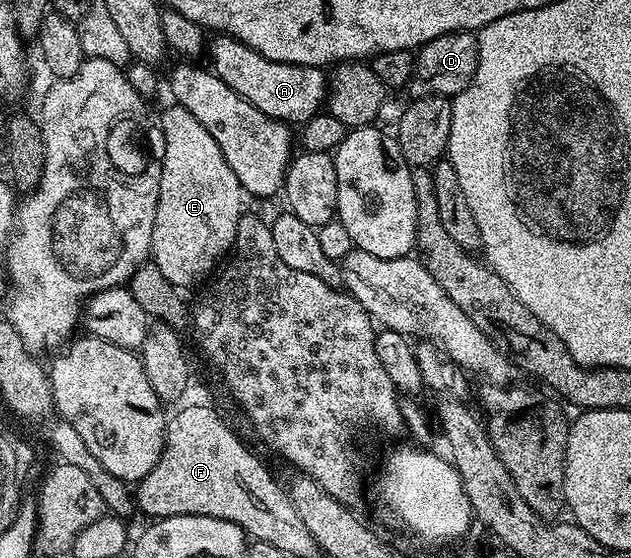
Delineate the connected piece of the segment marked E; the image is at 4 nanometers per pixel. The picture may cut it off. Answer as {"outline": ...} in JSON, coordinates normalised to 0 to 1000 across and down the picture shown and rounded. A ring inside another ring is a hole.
{"outline":[[[271,186],[254,210],[250,229],[260,242],[263,269],[250,305],[252,353],[244,385],[244,414],[239,418],[239,466],[244,475],[284,518],[314,509],[344,480],[342,470],[365,452],[376,421],[376,403],[384,394],[387,344],[377,317],[352,278],[350,265],[334,247],[326,228],[287,188]]]}

